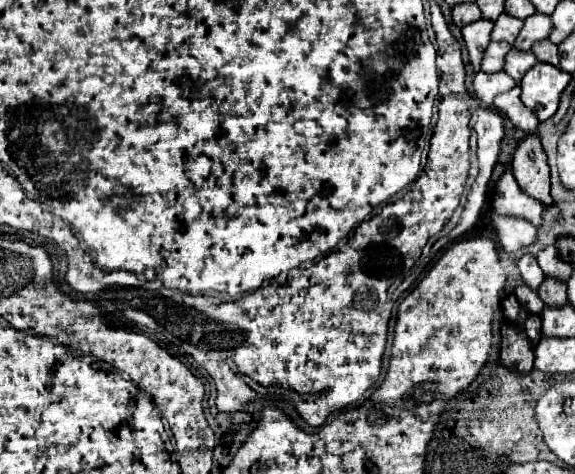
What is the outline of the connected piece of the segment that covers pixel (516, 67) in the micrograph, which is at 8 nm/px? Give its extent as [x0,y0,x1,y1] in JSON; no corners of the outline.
[503,48,537,82]

